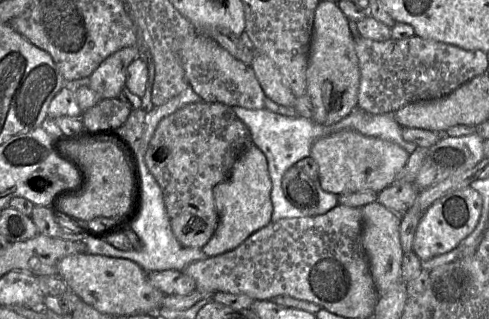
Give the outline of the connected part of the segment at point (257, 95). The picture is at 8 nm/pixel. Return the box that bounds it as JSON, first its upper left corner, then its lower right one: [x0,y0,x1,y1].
[181,33,265,109]

